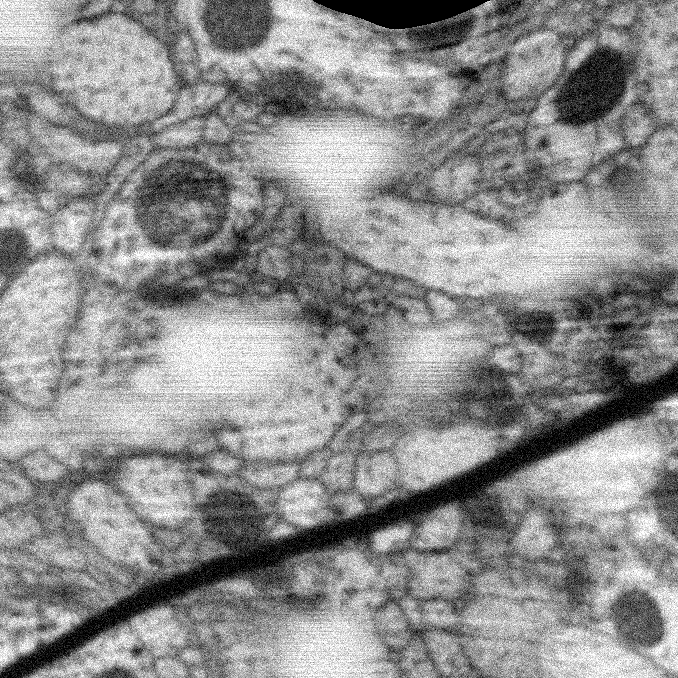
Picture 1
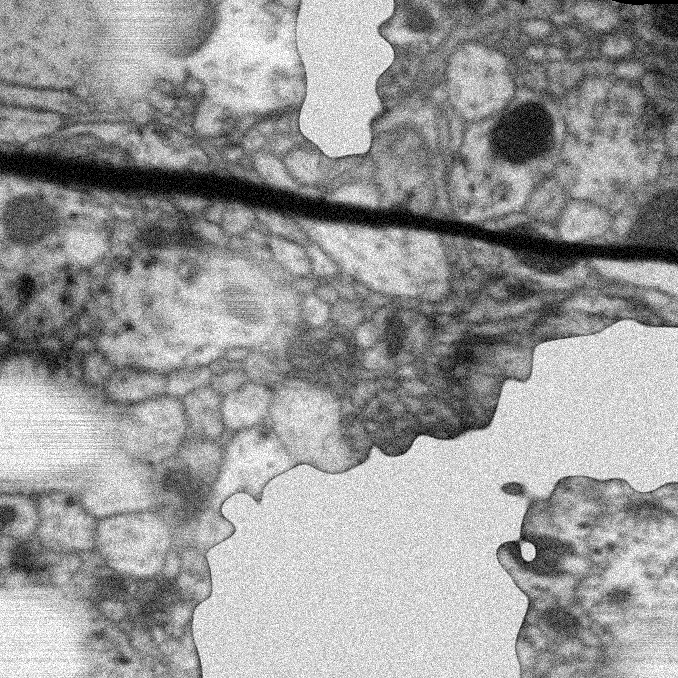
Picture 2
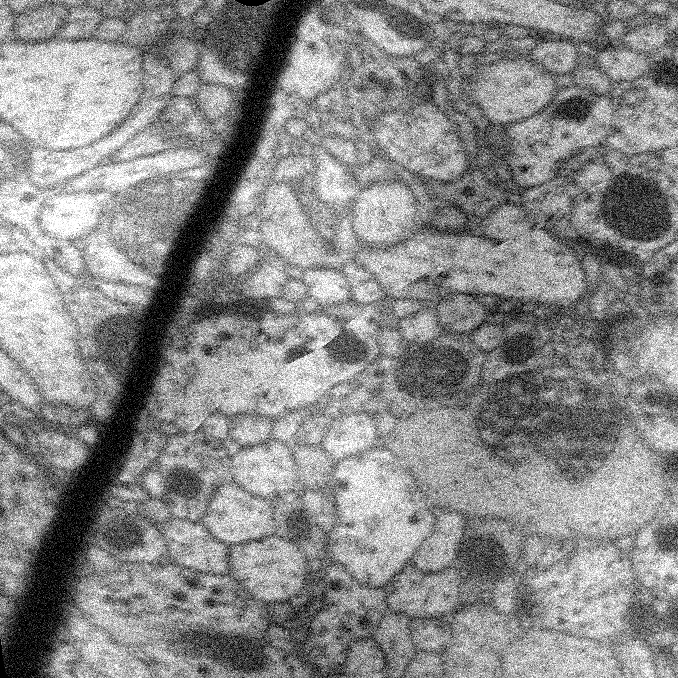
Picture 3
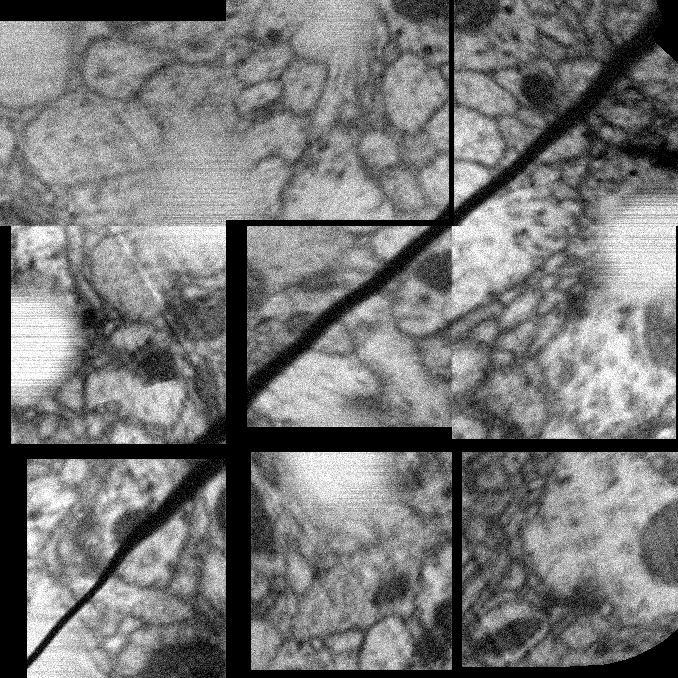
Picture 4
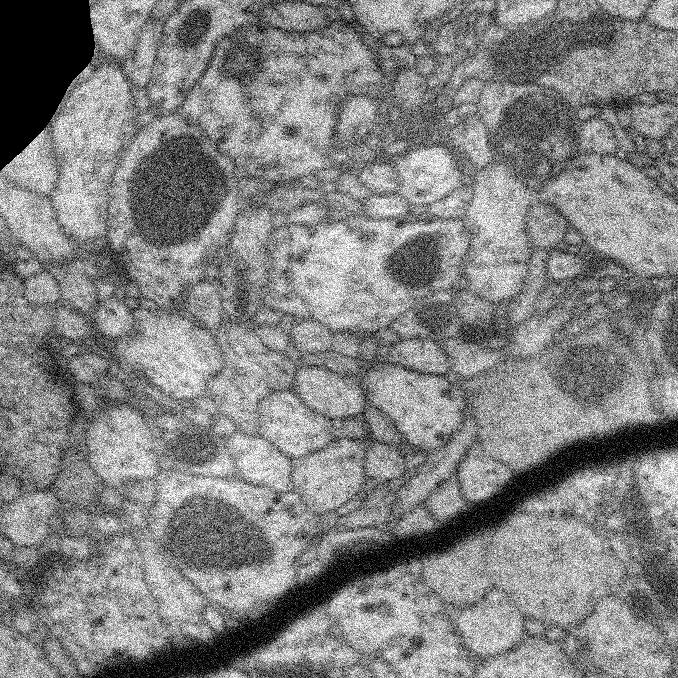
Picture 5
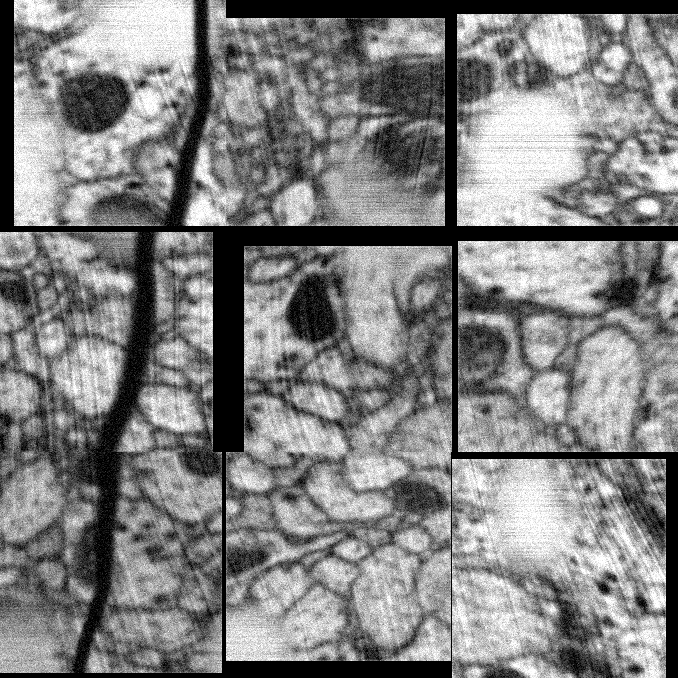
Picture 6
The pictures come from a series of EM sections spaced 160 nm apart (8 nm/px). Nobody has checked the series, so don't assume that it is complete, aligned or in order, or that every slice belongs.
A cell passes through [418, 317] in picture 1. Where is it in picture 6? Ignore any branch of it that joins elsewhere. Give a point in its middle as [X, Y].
[295, 209]

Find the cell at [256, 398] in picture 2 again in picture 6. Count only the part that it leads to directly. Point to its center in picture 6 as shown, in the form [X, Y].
[321, 402]

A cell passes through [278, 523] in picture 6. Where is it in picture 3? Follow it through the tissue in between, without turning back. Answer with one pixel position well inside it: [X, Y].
[393, 634]

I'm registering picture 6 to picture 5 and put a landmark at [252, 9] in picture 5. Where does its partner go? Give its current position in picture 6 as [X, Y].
[156, 74]

